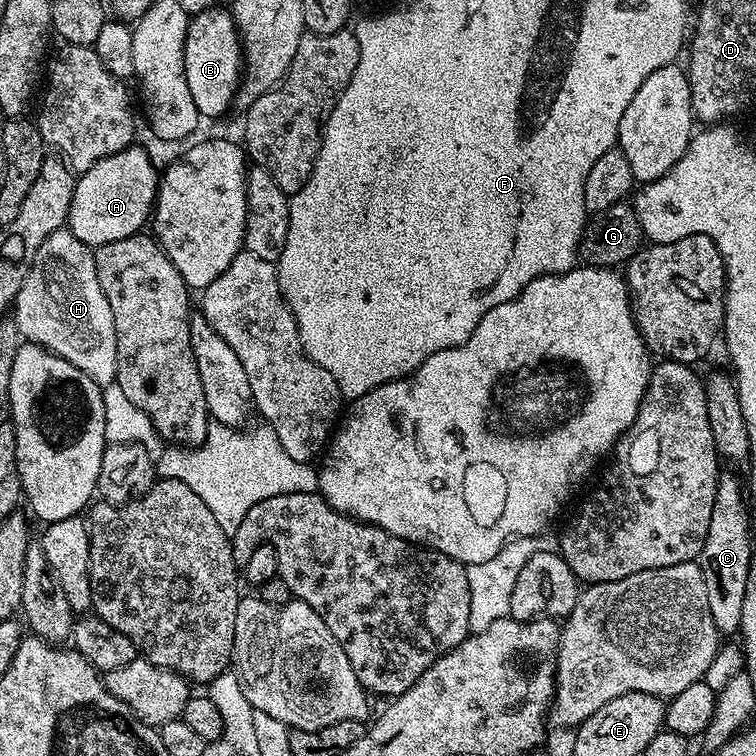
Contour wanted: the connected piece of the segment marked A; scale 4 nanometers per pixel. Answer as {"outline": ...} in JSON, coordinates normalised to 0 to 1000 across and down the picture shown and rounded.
{"outline":[[[180,194],[163,196],[156,204],[124,214],[119,225],[104,229],[87,300],[123,331],[140,320],[179,312],[189,296],[192,300],[197,295],[206,267],[209,222],[206,228],[193,197]]]}

